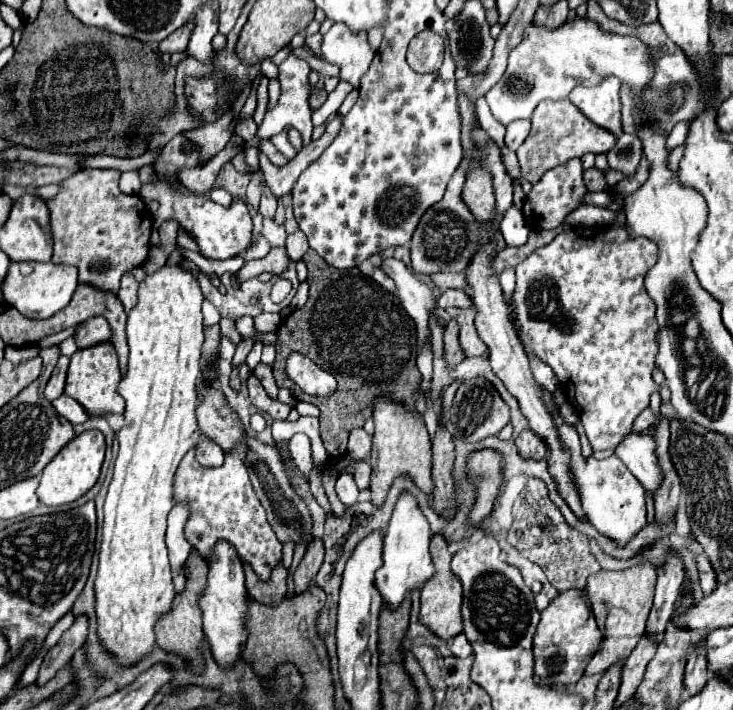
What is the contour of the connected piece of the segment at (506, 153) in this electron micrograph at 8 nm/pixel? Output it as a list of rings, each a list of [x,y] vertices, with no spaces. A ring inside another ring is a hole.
[[[502,148],[500,152],[502,152],[502,162],[504,162],[506,172],[508,172],[514,180],[518,180],[518,178],[520,178],[520,166],[518,166],[516,154],[514,154],[512,150],[508,150],[508,148]]]

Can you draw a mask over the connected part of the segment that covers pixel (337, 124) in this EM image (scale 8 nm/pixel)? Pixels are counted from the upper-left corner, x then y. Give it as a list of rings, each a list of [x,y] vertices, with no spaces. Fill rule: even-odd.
[[[336,116],[332,122],[328,122],[326,132],[324,132],[318,140],[306,144],[306,146],[304,146],[286,166],[282,166],[282,168],[274,166],[274,164],[260,152],[260,168],[264,170],[266,186],[272,190],[272,194],[274,194],[276,198],[282,198],[282,196],[290,194],[296,178],[332,144],[332,140],[334,140],[336,134],[340,132],[340,128],[342,128],[342,116]]]

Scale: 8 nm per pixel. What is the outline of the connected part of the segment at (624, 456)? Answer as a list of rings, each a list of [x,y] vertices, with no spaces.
[[[630,434],[614,452],[654,498],[664,480],[664,472],[656,456],[656,440],[646,434]]]

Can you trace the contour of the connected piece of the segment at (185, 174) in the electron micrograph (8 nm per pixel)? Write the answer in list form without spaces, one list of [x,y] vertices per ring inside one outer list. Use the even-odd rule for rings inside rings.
[[[234,134],[234,136],[230,138],[230,142],[226,144],[226,148],[224,148],[220,154],[216,154],[208,164],[200,166],[200,168],[192,168],[192,166],[178,168],[176,176],[178,176],[180,184],[182,184],[184,188],[188,188],[190,192],[196,192],[196,194],[208,192],[208,190],[214,186],[220,168],[222,168],[228,160],[232,160],[232,158],[236,156],[236,152],[242,148],[242,144],[244,144],[244,140]]]

